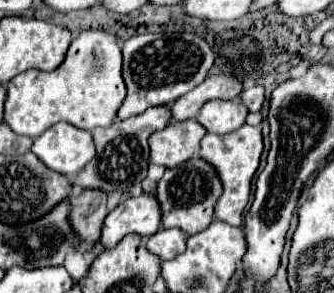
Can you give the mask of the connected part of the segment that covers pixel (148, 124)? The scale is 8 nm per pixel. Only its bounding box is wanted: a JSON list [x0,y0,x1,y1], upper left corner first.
[71,106,171,194]

